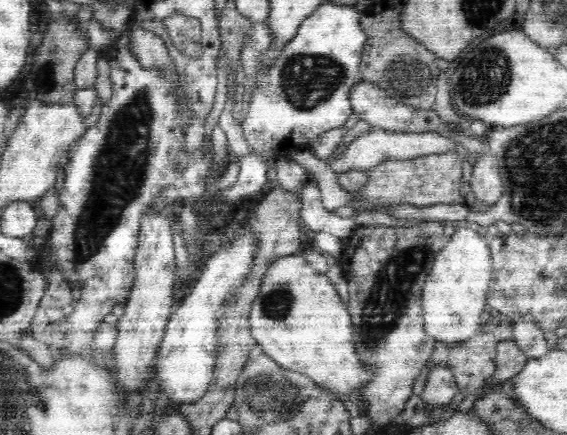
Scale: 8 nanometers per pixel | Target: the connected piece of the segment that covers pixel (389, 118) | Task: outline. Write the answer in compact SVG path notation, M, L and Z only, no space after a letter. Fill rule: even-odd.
M358 80L350 89L349 97L353 113L359 119L368 122L373 129L383 129L393 132L422 133L427 131L441 131L444 126L443 120L434 109L418 109L400 103L390 98L378 85L368 80Z

